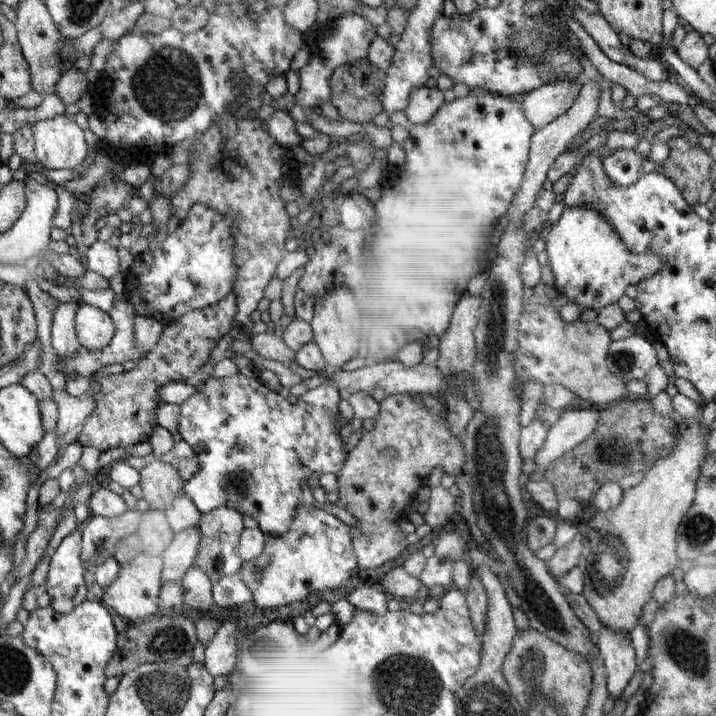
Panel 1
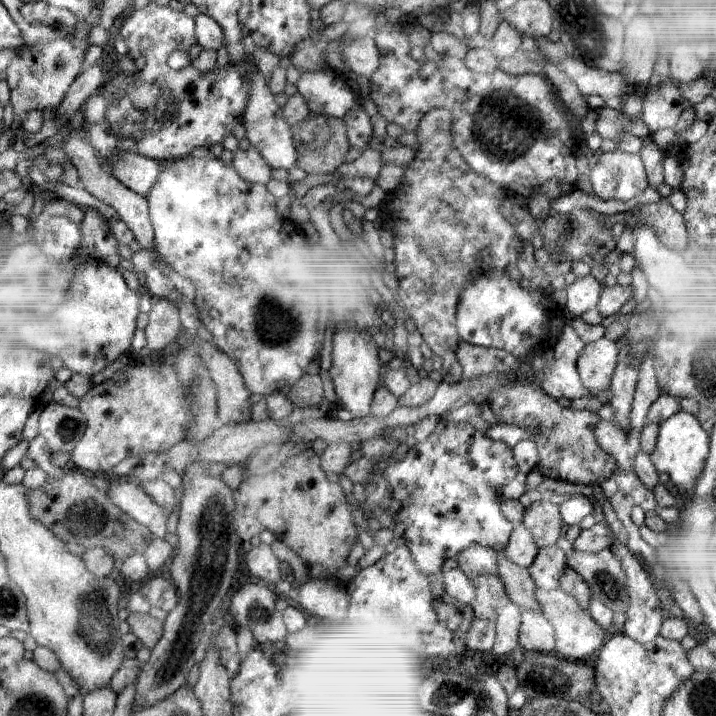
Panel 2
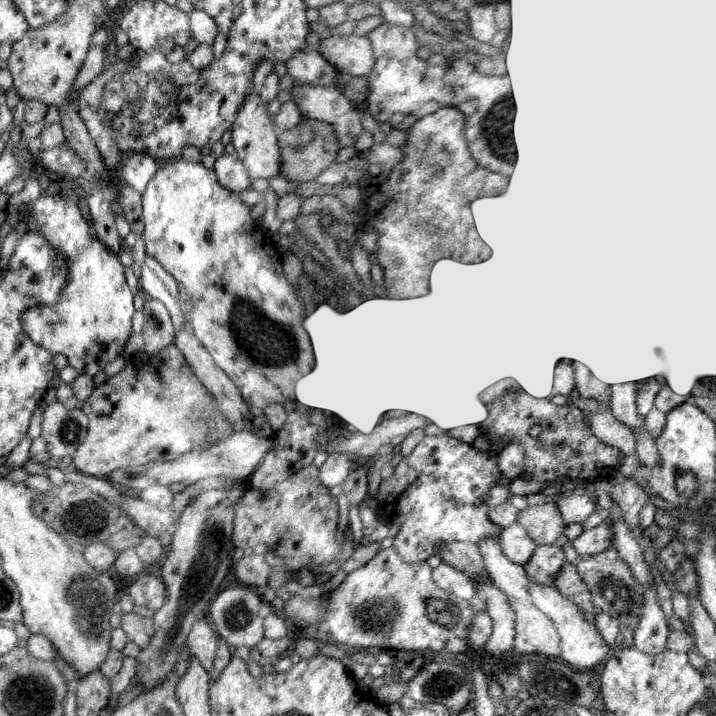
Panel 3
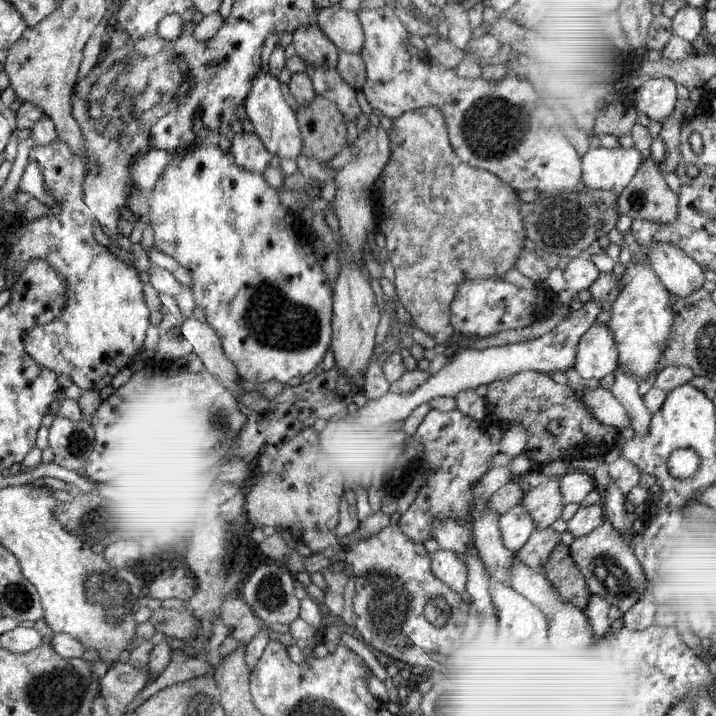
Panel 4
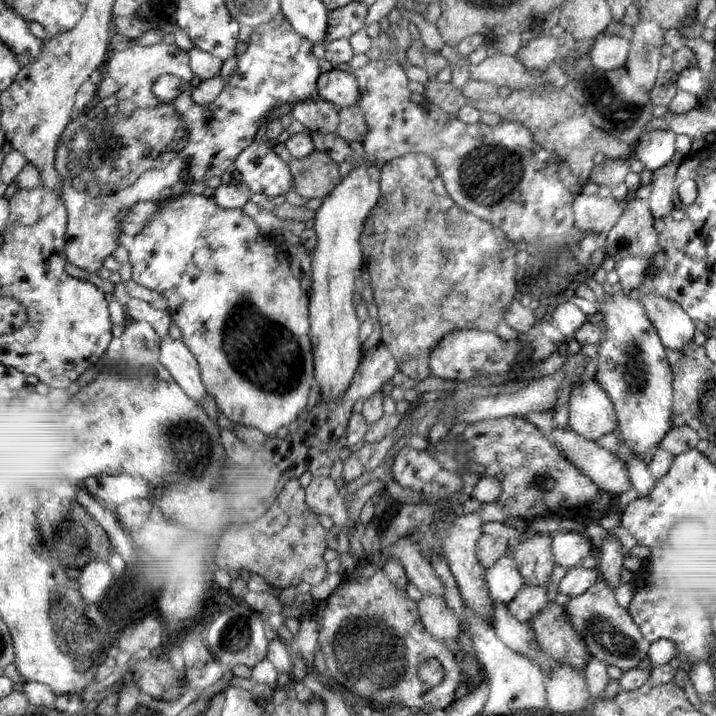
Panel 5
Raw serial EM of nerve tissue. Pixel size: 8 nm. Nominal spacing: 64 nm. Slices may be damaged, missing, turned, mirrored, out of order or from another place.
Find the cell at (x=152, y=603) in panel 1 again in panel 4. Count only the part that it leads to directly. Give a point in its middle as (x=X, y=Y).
(x=571, y=635)

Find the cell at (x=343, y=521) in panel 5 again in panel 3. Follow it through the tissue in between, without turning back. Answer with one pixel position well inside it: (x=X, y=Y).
(x=336, y=470)

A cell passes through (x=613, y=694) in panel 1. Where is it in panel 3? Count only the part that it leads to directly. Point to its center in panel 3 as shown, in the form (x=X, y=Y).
(x=93, y=694)

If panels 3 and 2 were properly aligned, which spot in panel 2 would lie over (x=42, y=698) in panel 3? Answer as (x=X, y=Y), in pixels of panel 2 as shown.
(x=49, y=707)

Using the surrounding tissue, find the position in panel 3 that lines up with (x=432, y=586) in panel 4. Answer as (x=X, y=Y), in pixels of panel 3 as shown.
(x=438, y=592)

